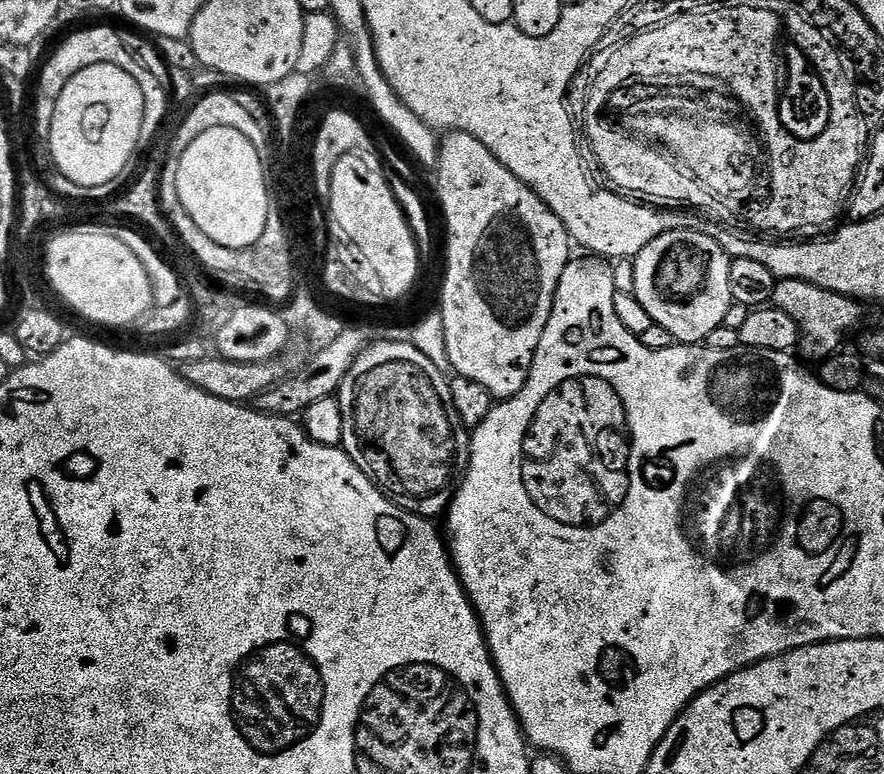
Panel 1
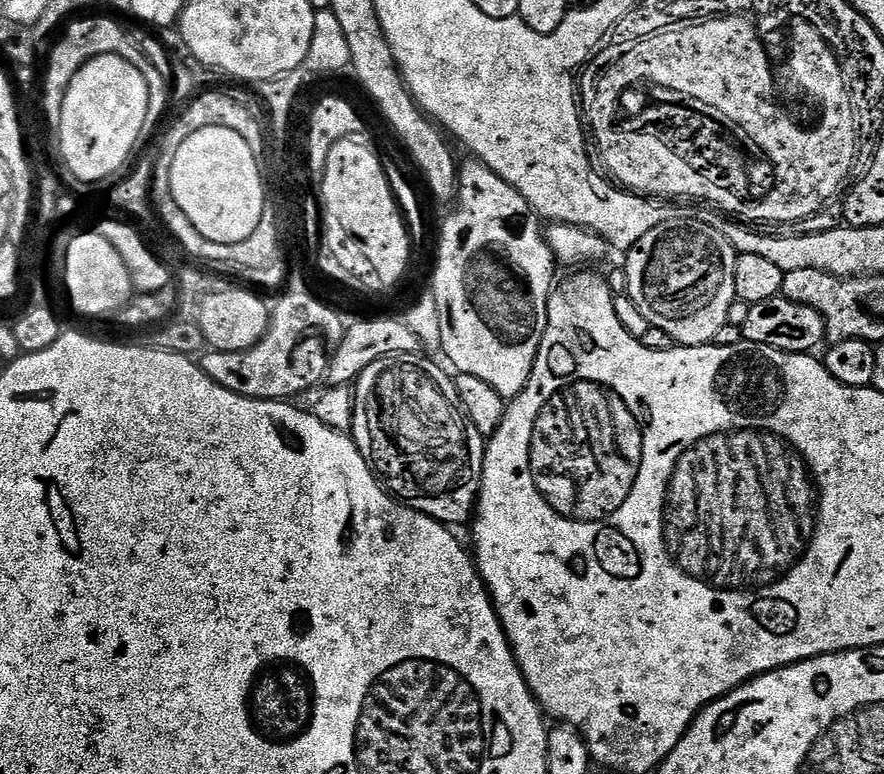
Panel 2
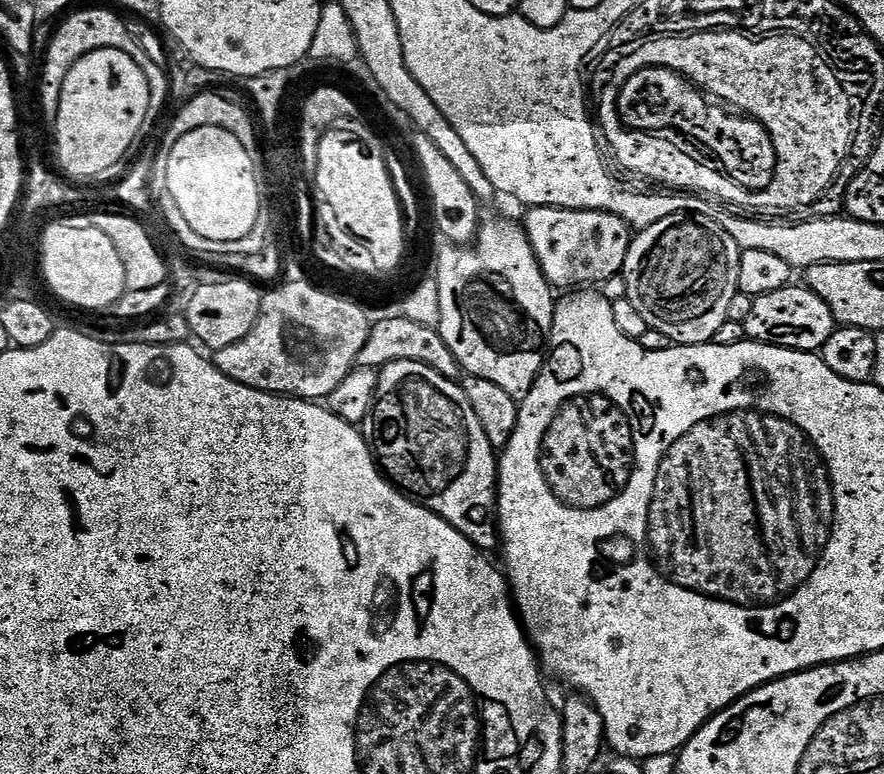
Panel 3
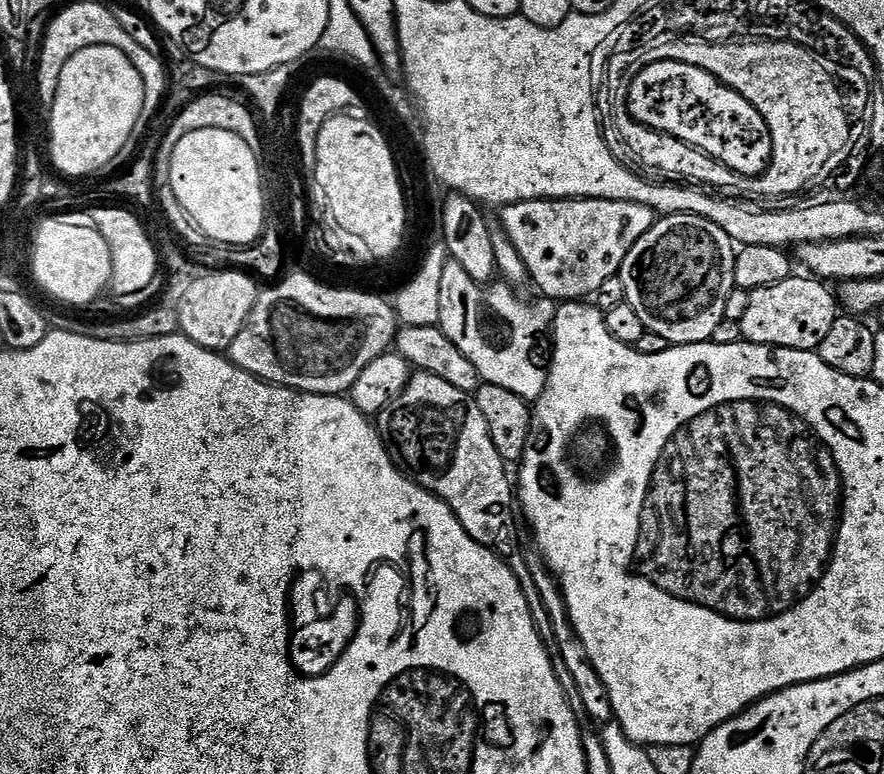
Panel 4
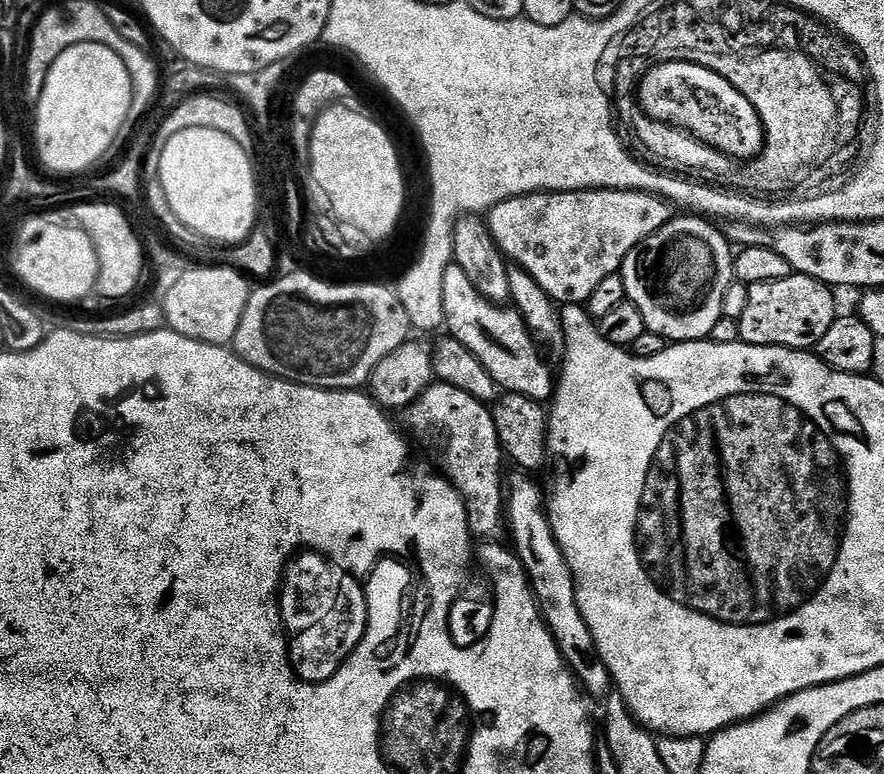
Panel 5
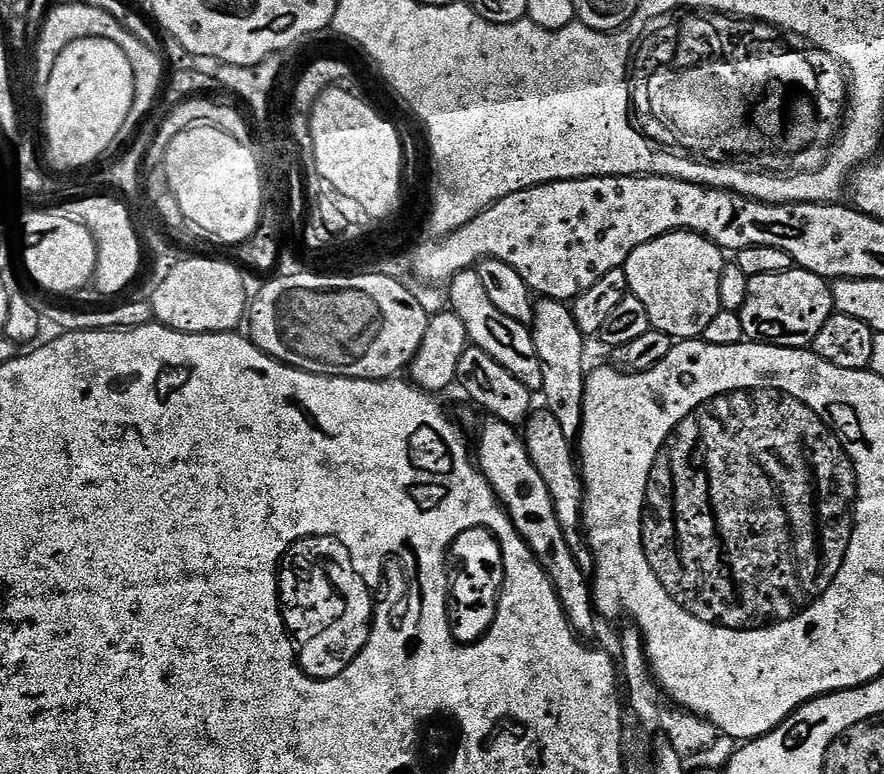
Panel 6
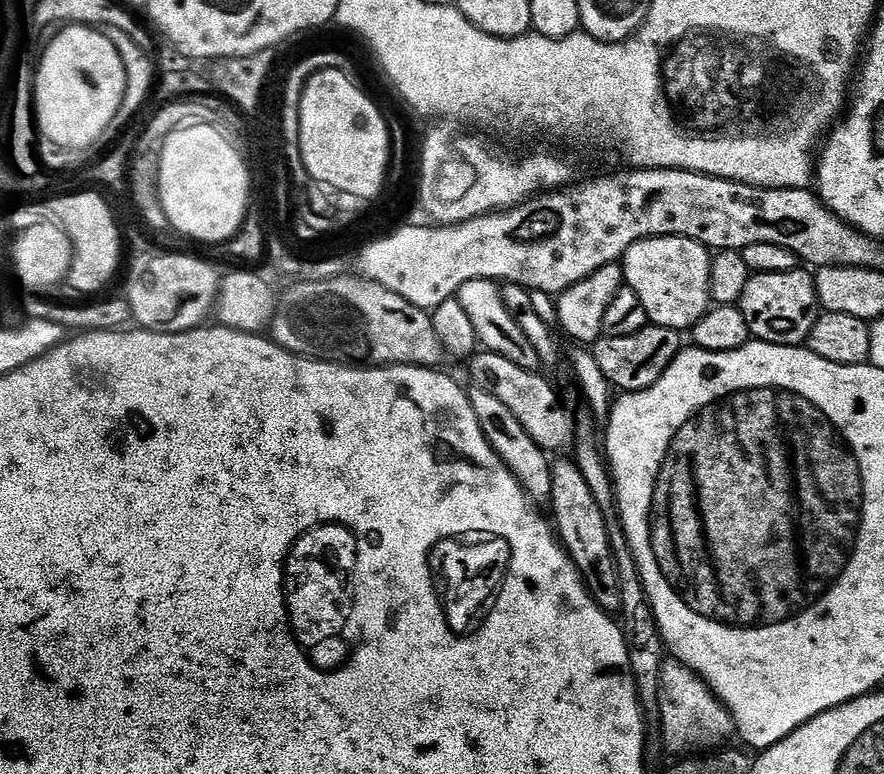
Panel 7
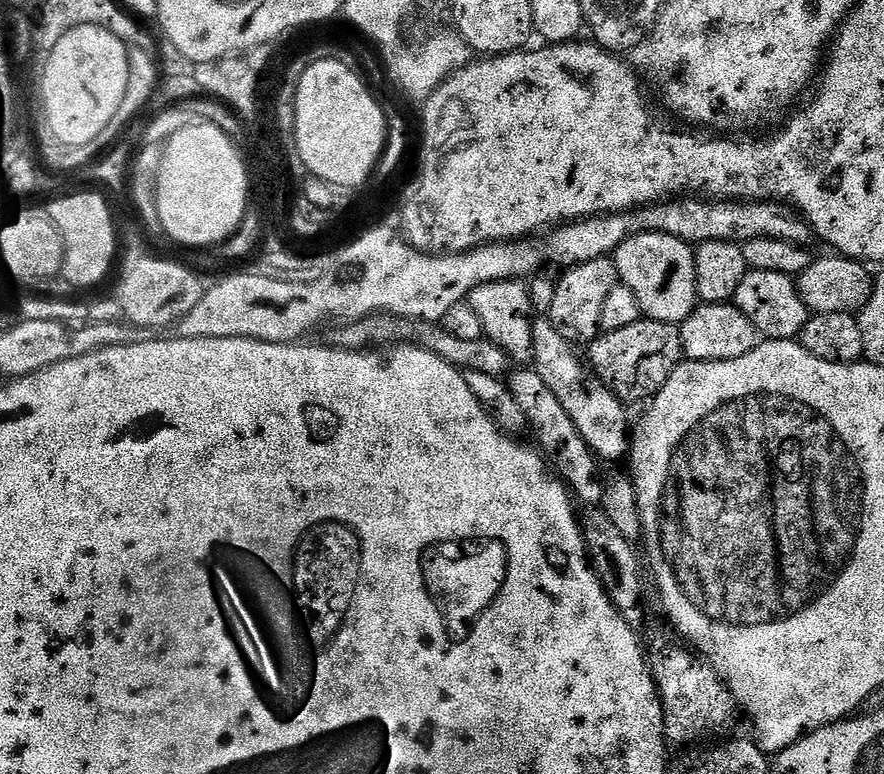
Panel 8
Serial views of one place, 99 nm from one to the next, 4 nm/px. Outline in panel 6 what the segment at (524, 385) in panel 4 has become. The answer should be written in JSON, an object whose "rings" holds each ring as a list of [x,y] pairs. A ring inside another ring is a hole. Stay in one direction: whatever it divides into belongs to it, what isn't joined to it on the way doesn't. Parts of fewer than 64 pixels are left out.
{"rings":[[[475,270],[460,272],[450,281],[446,288],[446,300],[451,311],[462,318],[462,326],[466,326],[469,341],[475,347],[486,350],[486,354],[490,354],[490,358],[494,358],[498,366],[506,366],[506,370],[510,370],[510,374],[514,374],[514,378],[518,378],[518,382],[522,382],[527,388],[543,389],[542,366],[529,325],[514,322],[514,318],[506,318],[506,314],[502,314],[502,310],[498,310],[498,306],[490,302],[482,287],[482,278],[478,278]]]}

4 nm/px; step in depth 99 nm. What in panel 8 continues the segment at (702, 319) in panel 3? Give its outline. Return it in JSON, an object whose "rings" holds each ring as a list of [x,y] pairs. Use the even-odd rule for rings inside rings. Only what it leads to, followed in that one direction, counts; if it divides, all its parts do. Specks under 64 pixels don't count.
{"rings":[[[643,232],[622,242],[614,259],[619,283],[634,290],[634,298],[638,298],[640,311],[647,319],[679,326],[697,308],[696,254],[687,240],[661,232]]]}

